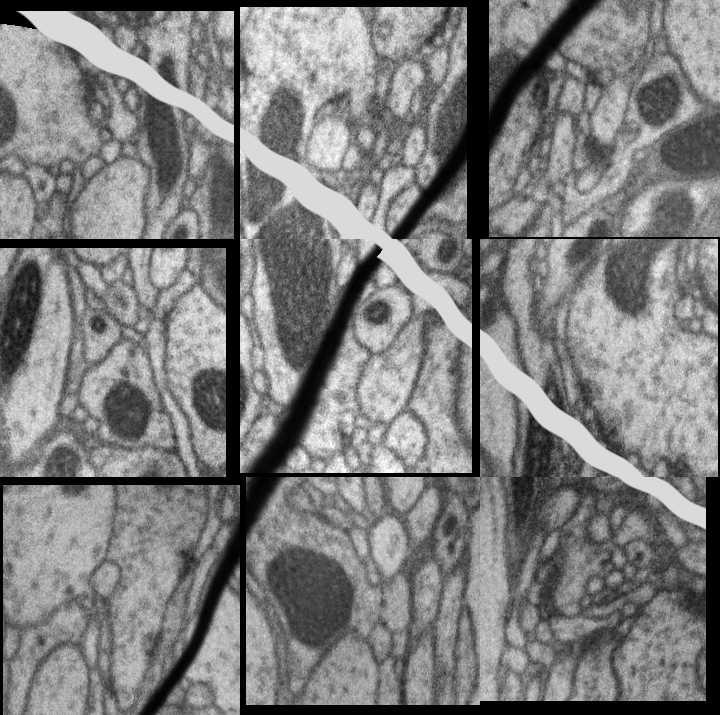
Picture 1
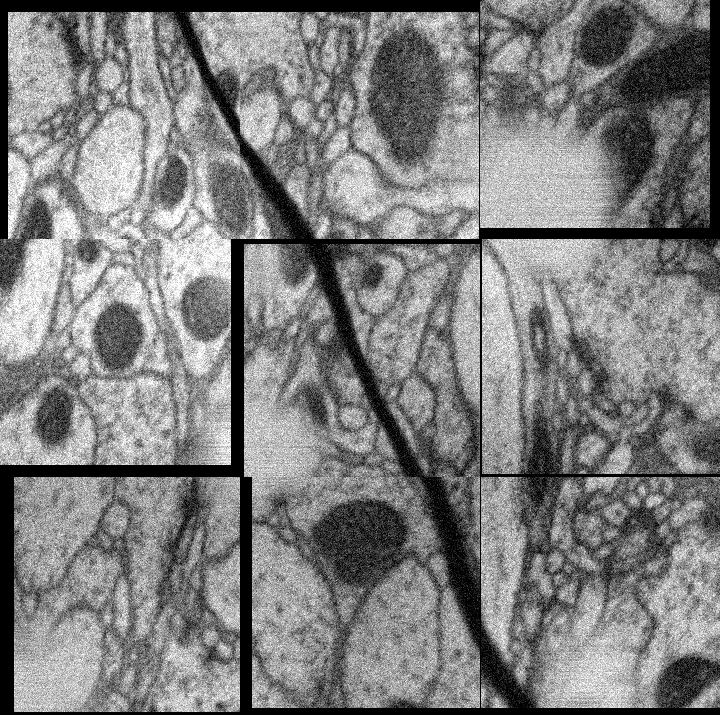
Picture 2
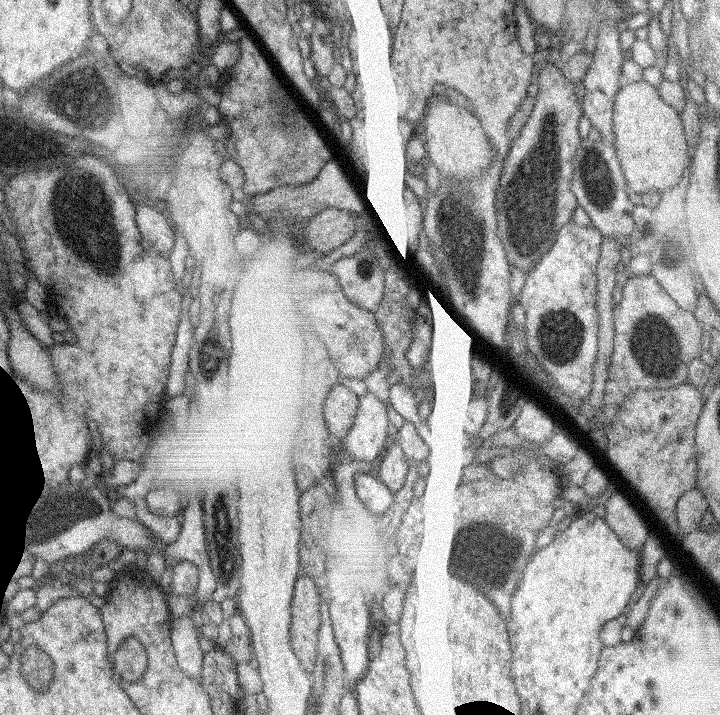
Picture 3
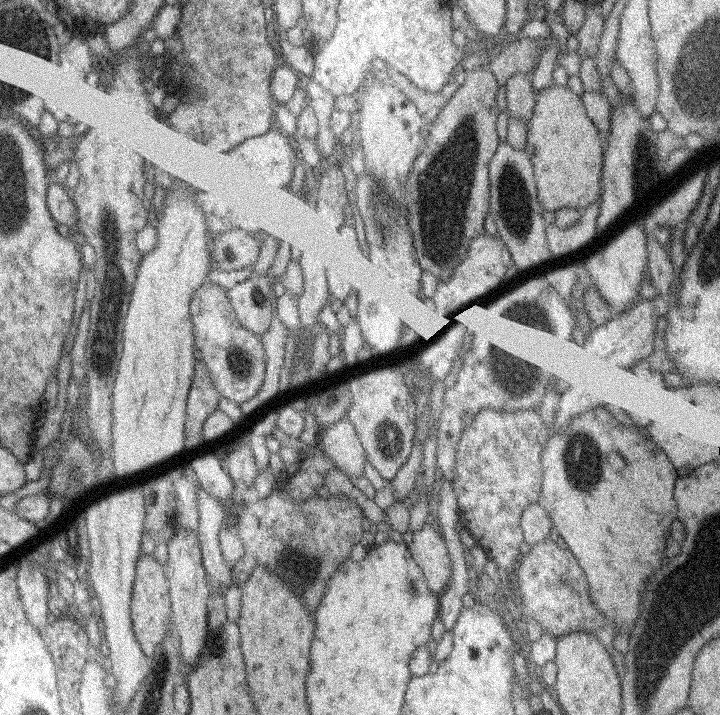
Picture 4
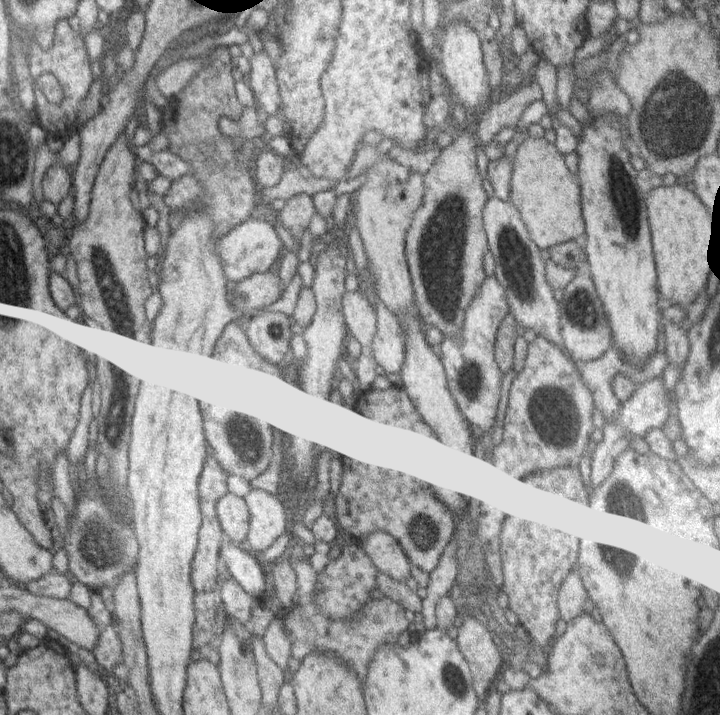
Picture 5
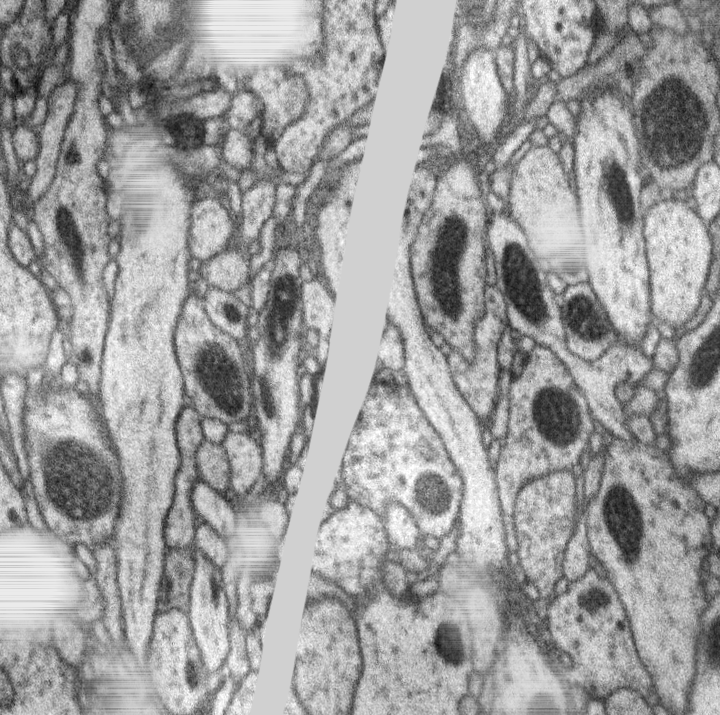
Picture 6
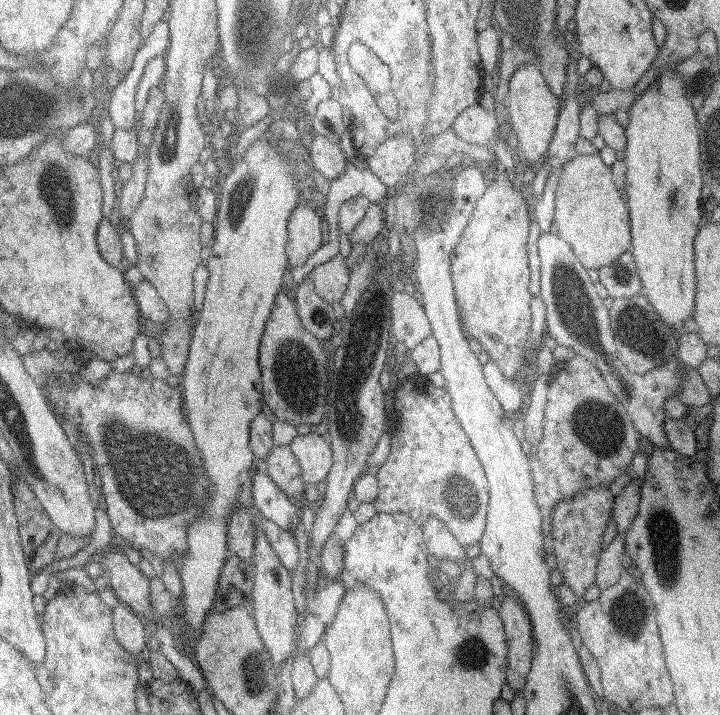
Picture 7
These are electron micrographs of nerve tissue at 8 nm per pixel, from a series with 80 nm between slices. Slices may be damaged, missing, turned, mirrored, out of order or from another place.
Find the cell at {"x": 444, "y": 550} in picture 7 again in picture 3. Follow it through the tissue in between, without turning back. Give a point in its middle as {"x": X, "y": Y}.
{"x": 534, "y": 424}

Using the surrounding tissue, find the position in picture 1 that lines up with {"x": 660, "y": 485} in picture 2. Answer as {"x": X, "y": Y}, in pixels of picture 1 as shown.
{"x": 637, "y": 555}

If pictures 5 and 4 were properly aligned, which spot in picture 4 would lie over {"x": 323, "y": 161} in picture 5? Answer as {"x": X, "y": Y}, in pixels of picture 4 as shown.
{"x": 334, "y": 85}

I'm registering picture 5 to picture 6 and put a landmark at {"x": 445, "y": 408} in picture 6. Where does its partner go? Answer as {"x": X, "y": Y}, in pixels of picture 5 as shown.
{"x": 438, "y": 410}

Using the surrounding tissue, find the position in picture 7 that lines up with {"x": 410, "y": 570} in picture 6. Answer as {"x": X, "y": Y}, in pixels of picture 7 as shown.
{"x": 446, "y": 571}

